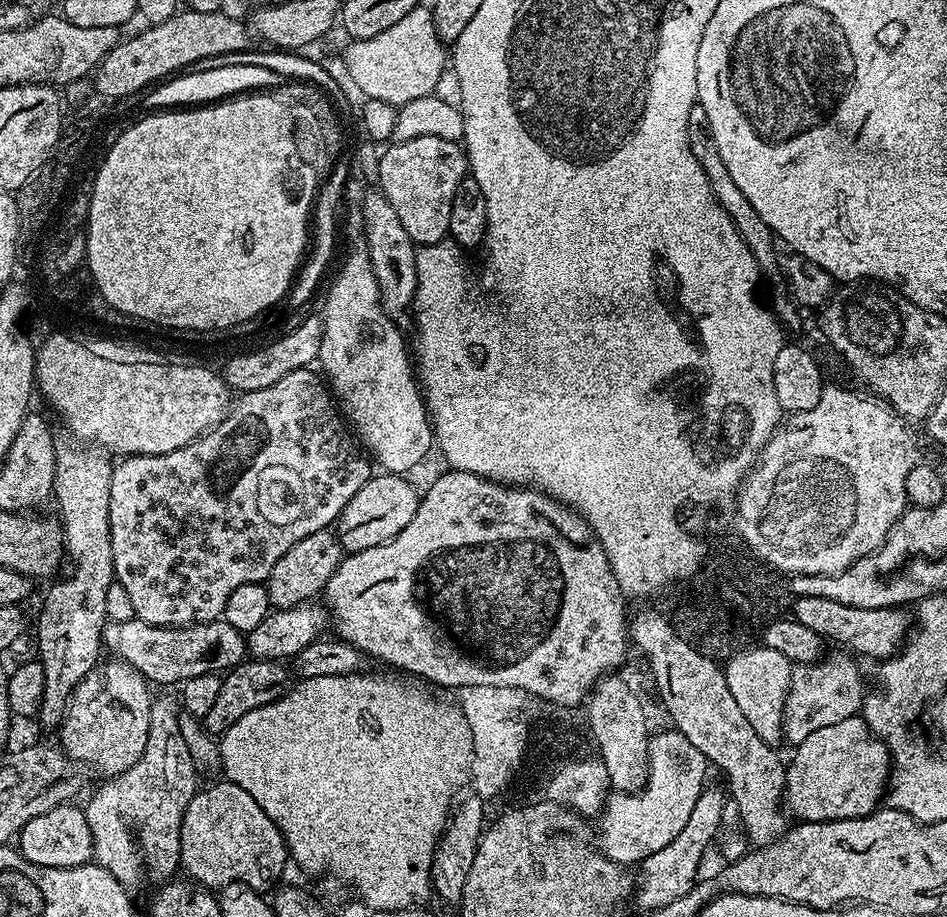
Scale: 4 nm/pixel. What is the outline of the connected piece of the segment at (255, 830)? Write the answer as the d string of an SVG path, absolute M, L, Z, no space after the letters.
M227 778L221 781L205 792L197 791L190 798L190 806L186 806L180 831L179 867L184 867L183 875L189 881L209 890L239 882L263 893L264 888L271 889L277 883L275 880L284 872L284 863L289 863L288 843L266 810L242 786Z

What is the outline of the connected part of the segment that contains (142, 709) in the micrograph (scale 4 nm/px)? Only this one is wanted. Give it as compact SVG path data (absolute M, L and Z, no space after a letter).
M108 658L92 668L73 690L64 722L58 729L58 744L68 759L77 765L93 768L100 778L111 778L130 770L130 766L142 758L142 750L146 750L146 734L150 734L150 710L154 696L148 693L148 688L150 684L144 675L124 660Z

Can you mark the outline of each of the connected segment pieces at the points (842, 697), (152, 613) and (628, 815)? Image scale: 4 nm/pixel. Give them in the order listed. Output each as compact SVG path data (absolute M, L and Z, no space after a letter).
M825 655L810 664L796 664L793 667L784 703L782 733L783 739L789 740L789 745L801 744L810 738L810 734L814 734L814 730L834 726L834 722L842 722L863 709L866 687L864 688L864 680L860 677L860 668L851 660L851 655L844 655L846 656Z
M311 367L296 369L279 379L274 385L267 386L266 389L237 395L220 424L213 424L203 436L191 440L178 450L170 450L170 454L125 456L119 461L120 464L117 463L113 467L110 478L112 561L116 571L115 579L122 586L126 586L126 594L130 594L130 602L134 606L137 620L150 622L154 626L185 628L187 624L204 624L221 619L226 598L234 590L238 590L238 586L267 581L270 570L274 570L274 562L278 562L278 558L282 558L282 554L286 554L286 550L290 550L294 542L302 542L302 538L315 532L325 531L329 526L335 525L346 502L350 502L350 498L354 498L354 494L358 494L362 486L366 486L370 475L369 457L360 456L359 450L356 449L357 441L349 425L342 419L325 381L319 375L316 377L312 371Z
M669 730L669 732L660 732L657 736L655 733L648 741L648 782L644 789L638 794L613 791L599 817L598 847L607 860L625 866L636 866L648 855L657 853L658 850L662 850L664 846L673 842L686 822L689 822L690 812L694 810L694 804L698 801L700 792L706 787L704 768L706 769L704 756L681 732Z

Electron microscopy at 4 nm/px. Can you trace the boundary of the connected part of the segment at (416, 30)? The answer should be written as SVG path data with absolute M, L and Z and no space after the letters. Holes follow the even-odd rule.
M418 4L397 25L376 34L374 38L353 40L342 59L350 77L367 99L390 102L400 107L406 102L431 95L444 72L448 54L438 37L429 7ZM445 49L445 52L444 52Z

